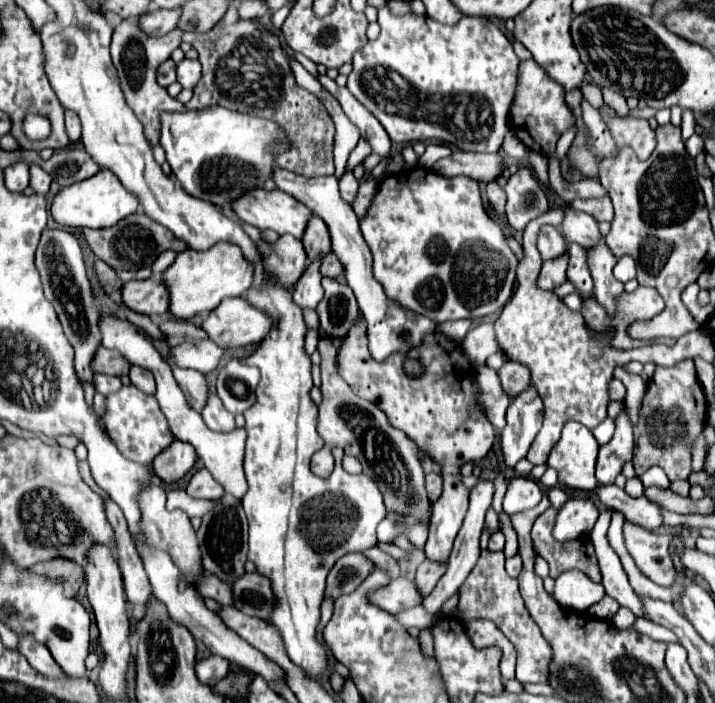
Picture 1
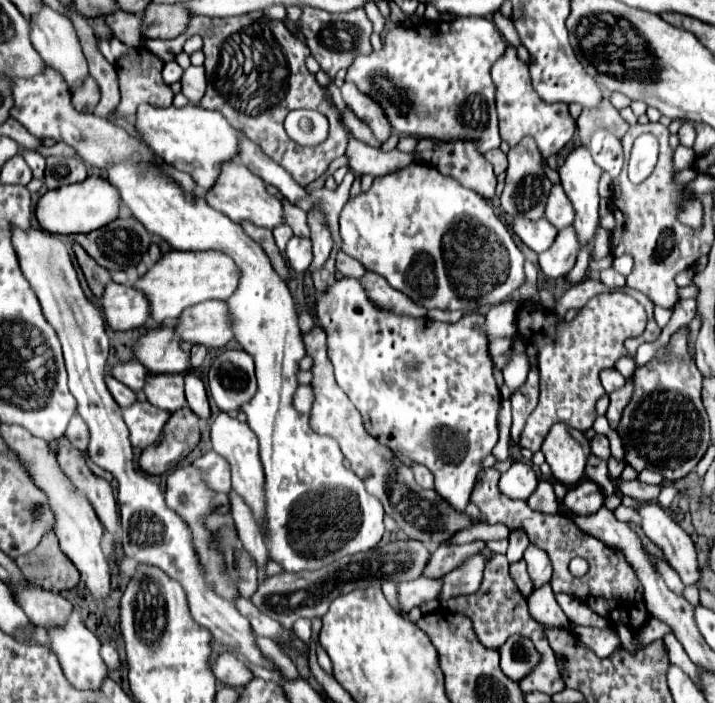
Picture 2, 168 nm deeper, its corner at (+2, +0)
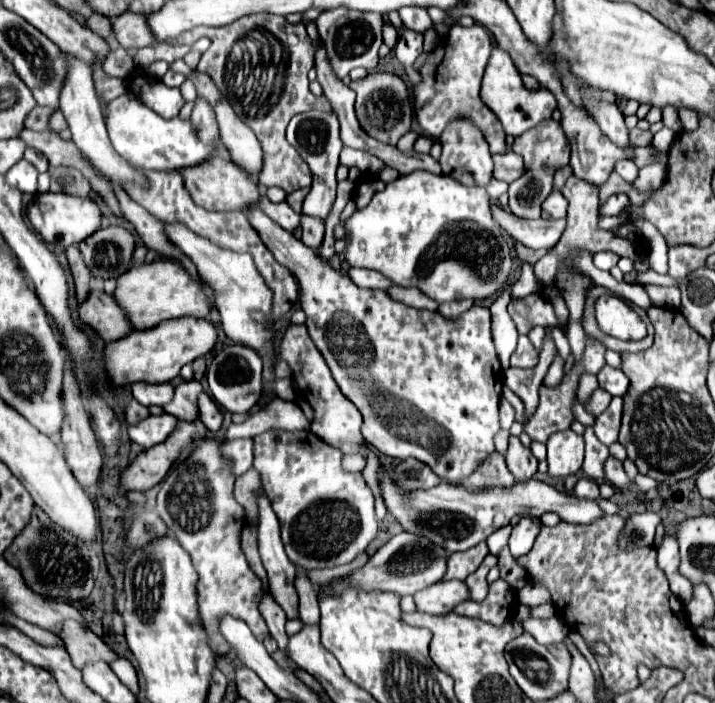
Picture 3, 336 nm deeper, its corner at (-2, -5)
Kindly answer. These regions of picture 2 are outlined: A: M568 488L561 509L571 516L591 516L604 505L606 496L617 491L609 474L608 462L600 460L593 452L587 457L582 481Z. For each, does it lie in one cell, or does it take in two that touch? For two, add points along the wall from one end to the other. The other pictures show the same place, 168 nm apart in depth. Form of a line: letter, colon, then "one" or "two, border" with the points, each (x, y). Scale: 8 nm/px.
A: two, border (584, 478), (593, 480), (605, 496)

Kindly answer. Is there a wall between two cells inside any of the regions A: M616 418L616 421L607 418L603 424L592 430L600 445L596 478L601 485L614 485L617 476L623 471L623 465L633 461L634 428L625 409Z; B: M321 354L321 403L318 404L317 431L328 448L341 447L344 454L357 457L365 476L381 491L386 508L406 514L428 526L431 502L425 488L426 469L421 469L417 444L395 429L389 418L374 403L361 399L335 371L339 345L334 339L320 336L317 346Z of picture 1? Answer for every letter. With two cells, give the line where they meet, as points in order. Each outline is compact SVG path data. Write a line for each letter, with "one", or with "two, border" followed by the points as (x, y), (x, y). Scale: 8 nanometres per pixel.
A: two, border (614, 421), (615, 427), (612, 436), (600, 446)
B: one

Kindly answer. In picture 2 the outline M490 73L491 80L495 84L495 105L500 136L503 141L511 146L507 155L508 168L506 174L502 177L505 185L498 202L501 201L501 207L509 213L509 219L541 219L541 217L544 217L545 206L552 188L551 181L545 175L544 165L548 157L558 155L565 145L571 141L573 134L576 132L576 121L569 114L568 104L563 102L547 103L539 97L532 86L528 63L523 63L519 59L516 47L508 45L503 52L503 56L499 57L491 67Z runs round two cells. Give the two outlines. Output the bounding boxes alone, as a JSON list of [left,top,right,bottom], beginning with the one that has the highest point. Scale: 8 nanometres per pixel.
[[491,45,576,158],[498,136,552,219]]

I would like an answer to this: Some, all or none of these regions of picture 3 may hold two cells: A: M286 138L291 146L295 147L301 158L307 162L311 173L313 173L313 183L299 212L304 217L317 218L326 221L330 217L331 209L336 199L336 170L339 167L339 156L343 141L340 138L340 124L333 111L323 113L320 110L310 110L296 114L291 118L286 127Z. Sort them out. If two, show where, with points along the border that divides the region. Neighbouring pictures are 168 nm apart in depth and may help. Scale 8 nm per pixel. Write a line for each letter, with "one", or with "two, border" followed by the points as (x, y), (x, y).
A: one

